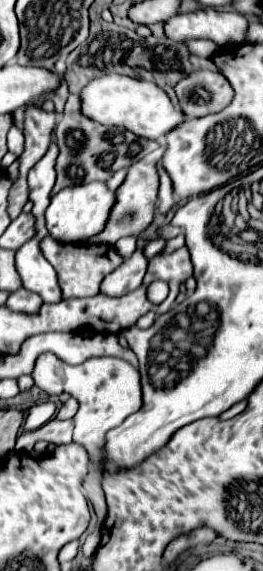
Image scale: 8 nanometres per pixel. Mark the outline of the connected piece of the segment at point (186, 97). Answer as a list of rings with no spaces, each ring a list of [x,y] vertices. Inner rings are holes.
[[[196,70],[176,84],[176,96],[186,118],[224,110],[232,102],[232,86],[220,72]]]

